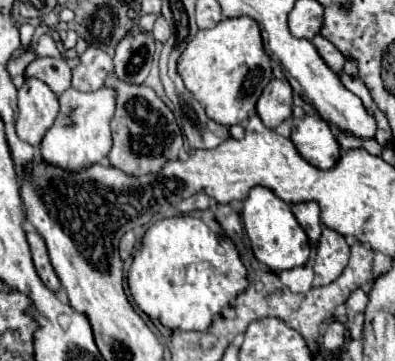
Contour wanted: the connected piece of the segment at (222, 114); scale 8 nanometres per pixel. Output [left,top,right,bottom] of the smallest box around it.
[178,17,272,127]

